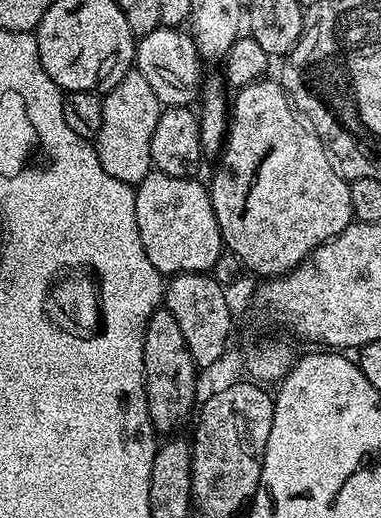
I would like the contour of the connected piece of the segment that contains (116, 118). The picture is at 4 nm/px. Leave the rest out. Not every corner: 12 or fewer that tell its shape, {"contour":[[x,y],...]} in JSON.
{"contour":[[136,67],[104,94],[95,148],[135,187],[153,169],[162,108]]}

